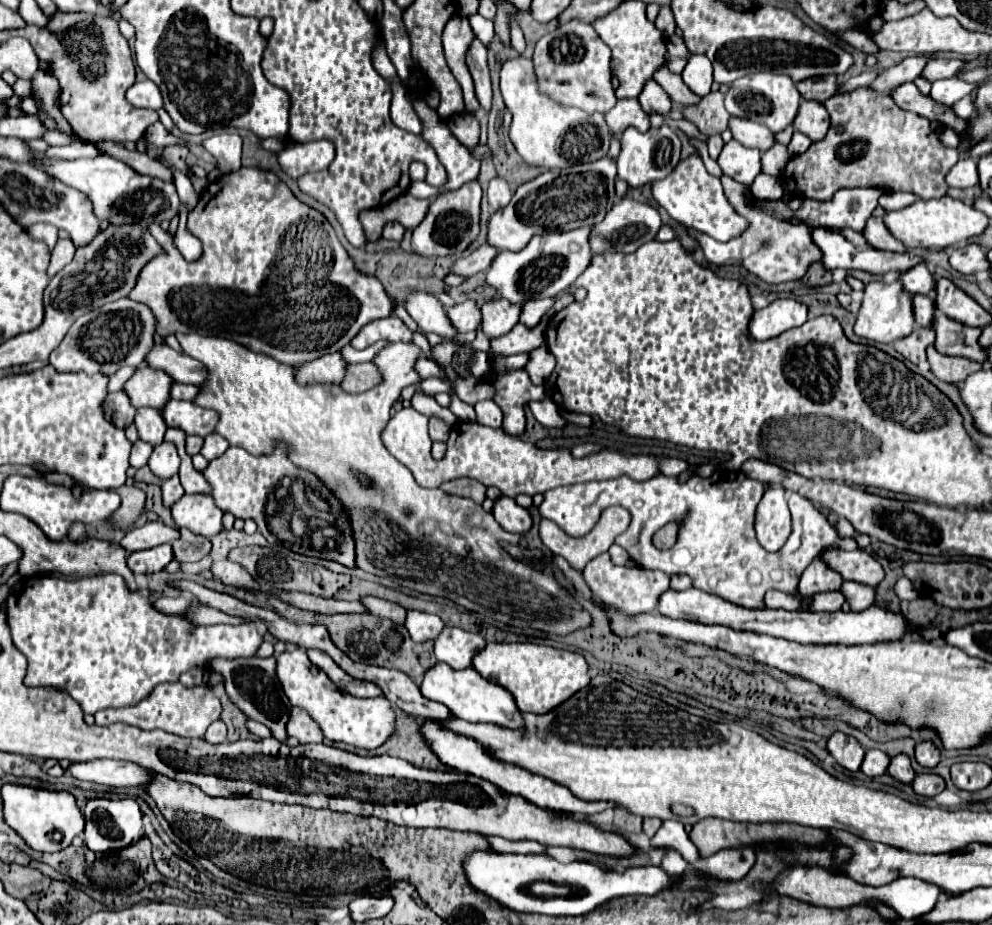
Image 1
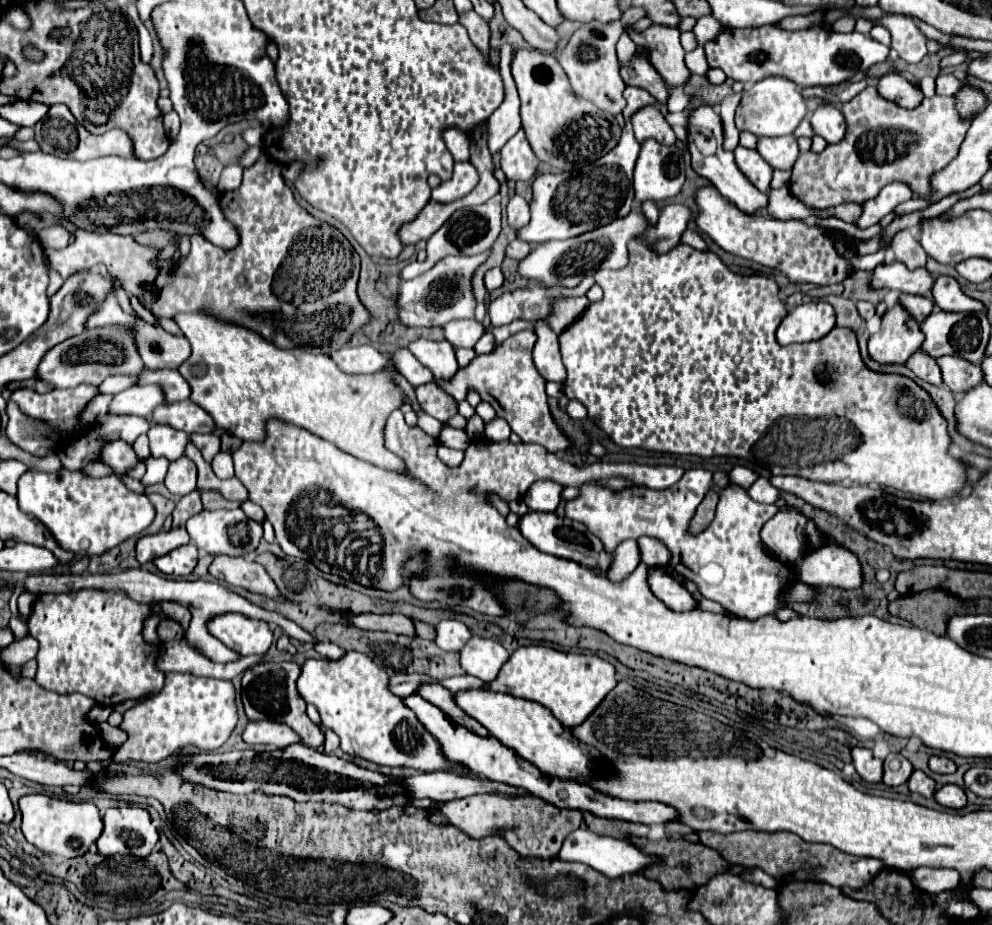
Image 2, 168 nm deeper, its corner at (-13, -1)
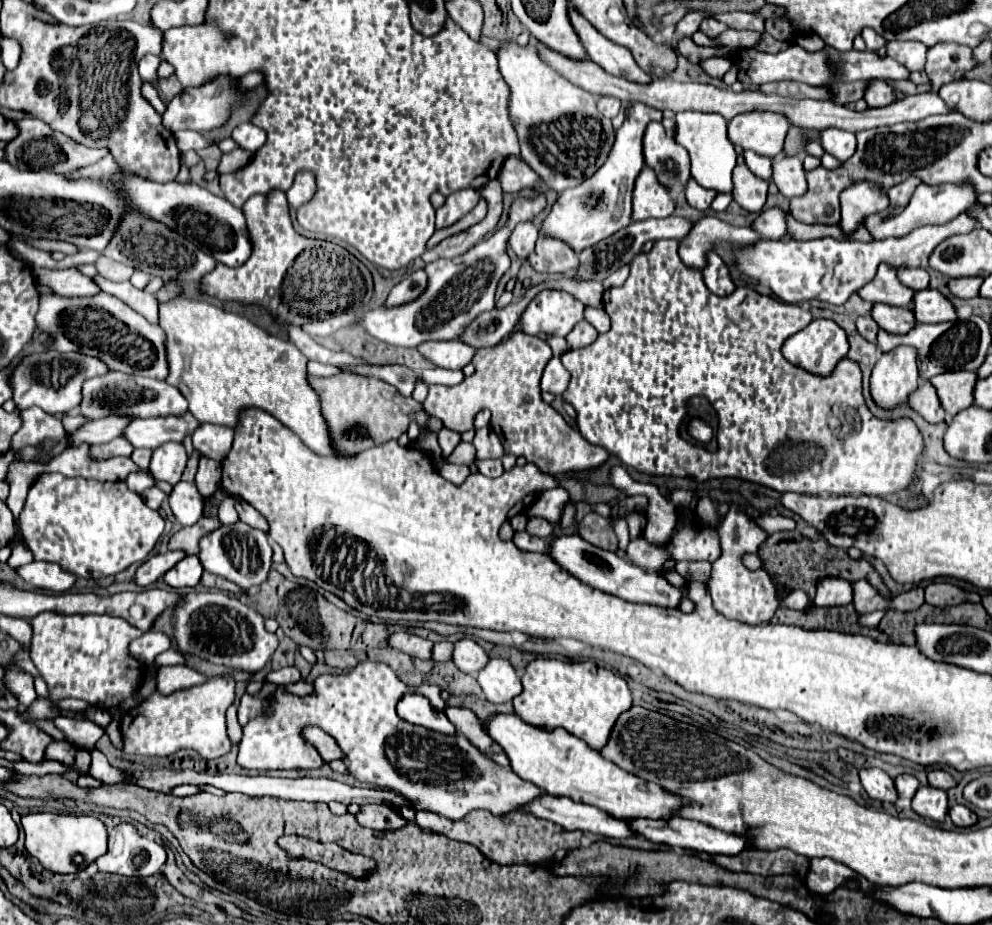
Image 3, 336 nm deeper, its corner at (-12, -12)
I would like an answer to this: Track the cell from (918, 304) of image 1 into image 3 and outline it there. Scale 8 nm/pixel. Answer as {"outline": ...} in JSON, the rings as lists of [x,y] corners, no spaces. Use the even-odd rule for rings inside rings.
{"outline":[[[875,304],[871,316],[883,330],[891,334],[907,334],[917,324],[911,308],[899,308],[889,304]]]}

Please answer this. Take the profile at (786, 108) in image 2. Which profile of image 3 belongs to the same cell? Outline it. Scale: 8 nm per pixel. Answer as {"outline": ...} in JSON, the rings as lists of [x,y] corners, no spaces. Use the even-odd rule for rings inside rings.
{"outline":[[[751,110],[737,114],[729,122],[729,140],[743,150],[753,150],[761,156],[775,158],[783,152],[783,142],[789,126],[791,124],[785,114]]]}

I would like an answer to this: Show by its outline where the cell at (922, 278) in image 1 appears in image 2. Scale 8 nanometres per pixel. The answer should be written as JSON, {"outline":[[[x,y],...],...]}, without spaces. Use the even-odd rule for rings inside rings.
{"outline":[[[900,261],[882,263],[880,267],[874,269],[870,279],[872,289],[896,289],[902,293],[912,293],[922,297],[930,295],[932,285],[934,285],[934,277],[926,269],[910,271]]]}

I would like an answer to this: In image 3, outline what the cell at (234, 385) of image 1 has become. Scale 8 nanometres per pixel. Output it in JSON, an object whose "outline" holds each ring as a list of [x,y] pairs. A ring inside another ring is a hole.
{"outline":[[[175,298],[171,302],[159,304],[159,326],[167,334],[167,360],[169,360],[169,376],[167,382],[187,398],[189,412],[201,424],[217,424],[235,430],[239,426],[239,416],[243,410],[261,408],[291,428],[303,444],[307,444],[315,454],[321,456],[341,456],[331,440],[331,432],[327,420],[321,412],[321,396],[309,384],[307,378],[307,358],[283,338],[267,334],[263,328],[255,326],[251,320],[225,312],[205,300],[189,300]]]}

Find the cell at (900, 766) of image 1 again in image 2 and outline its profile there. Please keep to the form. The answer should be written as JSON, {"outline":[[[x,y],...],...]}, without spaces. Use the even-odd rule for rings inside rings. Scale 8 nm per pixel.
{"outline":[[[914,771],[912,773],[912,777],[910,777],[910,781],[908,781],[908,787],[910,787],[910,791],[912,793],[918,793],[918,795],[922,795],[922,797],[934,797],[934,791],[936,791],[936,783],[934,783],[934,779],[930,779],[926,773],[922,773],[922,771]]]}

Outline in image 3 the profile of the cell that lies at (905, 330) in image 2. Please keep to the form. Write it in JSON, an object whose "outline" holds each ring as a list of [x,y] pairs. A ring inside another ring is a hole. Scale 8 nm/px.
{"outline":[[[897,346],[895,350],[881,354],[871,374],[871,394],[879,406],[893,408],[895,404],[905,402],[917,386],[917,350]]]}

